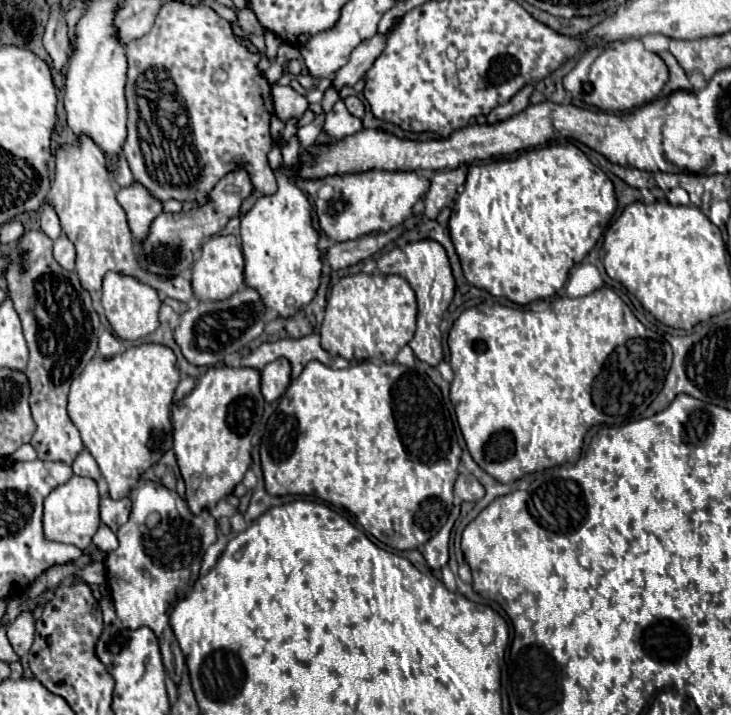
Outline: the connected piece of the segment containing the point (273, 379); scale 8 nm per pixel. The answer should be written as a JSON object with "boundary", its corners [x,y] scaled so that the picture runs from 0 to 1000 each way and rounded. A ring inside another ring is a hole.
{"boundary":[[[380,502],[375,508],[367,508],[356,519],[356,547],[364,564],[378,561],[391,541],[397,538],[397,510],[389,502]]]}

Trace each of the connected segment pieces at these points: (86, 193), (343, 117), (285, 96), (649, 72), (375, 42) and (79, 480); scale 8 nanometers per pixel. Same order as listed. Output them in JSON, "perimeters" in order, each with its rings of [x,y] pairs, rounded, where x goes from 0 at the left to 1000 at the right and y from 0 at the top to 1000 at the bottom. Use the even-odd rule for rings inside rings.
{"perimeters":[[[[112,192],[107,203],[90,203],[77,214],[77,248],[71,253],[71,264],[63,276],[63,284],[77,295],[90,331],[101,340],[104,385],[112,401],[129,418],[137,415],[140,390],[148,379],[178,385],[192,396],[227,410],[235,418],[244,418],[244,421],[263,418],[263,404],[257,390],[246,385],[230,390],[230,387],[202,382],[192,373],[189,359],[183,357],[181,326],[175,320],[170,292],[159,281],[159,270],[153,264],[150,245],[145,239],[145,220],[131,206],[129,197],[120,197],[120,192]]],[[[462,141],[462,144],[457,147],[457,152],[446,161],[446,169],[443,169],[443,186],[451,189],[451,192],[460,194],[460,197],[465,197],[465,194],[471,194],[471,192],[476,192],[476,189],[484,189],[484,186],[490,186],[492,180],[495,180],[492,166],[482,164],[482,161],[473,155],[473,150],[471,150],[468,141]]],[[[372,119],[372,138],[378,164],[389,172],[394,172],[397,166],[410,169],[424,147],[416,133],[405,130],[399,122],[386,122],[386,119]]],[[[876,55],[854,60],[834,60],[826,66],[810,66],[802,71],[788,94],[772,108],[772,124],[791,141],[818,150],[824,155],[859,155],[873,147],[889,144],[908,116],[914,113],[914,97],[897,74],[881,69]]],[[[512,49],[501,57],[495,57],[479,77],[479,85],[457,102],[454,122],[465,127],[468,122],[482,122],[490,116],[490,110],[498,108],[498,102],[509,94],[509,85],[523,74],[525,69],[525,52],[528,49]]],[[[101,664],[96,673],[77,681],[60,701],[60,751],[66,757],[96,759],[109,768],[118,768],[137,737],[134,703],[137,703],[137,692],[131,676],[120,667]]]]}

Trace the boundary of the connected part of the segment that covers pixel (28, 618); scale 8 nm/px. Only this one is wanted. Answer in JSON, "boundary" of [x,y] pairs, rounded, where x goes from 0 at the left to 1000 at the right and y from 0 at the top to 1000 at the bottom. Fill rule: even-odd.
{"boundary":[[[30,857],[22,869],[16,869],[8,888],[11,888],[11,897],[14,897],[16,908],[25,913],[25,919],[33,919],[38,913],[38,908],[44,905],[44,894],[47,894],[44,860]]]}

